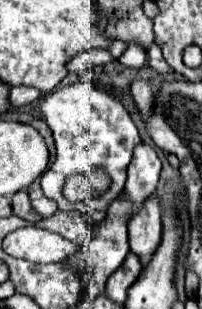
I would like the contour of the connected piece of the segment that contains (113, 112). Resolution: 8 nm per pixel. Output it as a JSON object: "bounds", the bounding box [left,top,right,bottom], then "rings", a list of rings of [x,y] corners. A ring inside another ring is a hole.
{"bounds":[40,82,142,214],"rings":[[[76,82],[54,94],[48,94],[40,110],[44,114],[44,122],[50,126],[56,140],[56,160],[40,178],[46,198],[54,200],[58,208],[66,212],[80,212],[80,214],[88,214],[94,210],[106,212],[108,206],[122,194],[126,182],[126,170],[132,160],[134,148],[138,146],[138,142],[142,142],[130,114],[116,98],[112,98],[106,92],[100,92],[90,82]],[[92,168],[104,168],[106,174],[110,174],[112,178],[110,192],[106,192],[106,196],[90,200],[90,204],[86,202],[70,204],[68,200],[64,200],[62,196],[64,178],[68,174],[78,174],[78,172],[88,174]]]}

